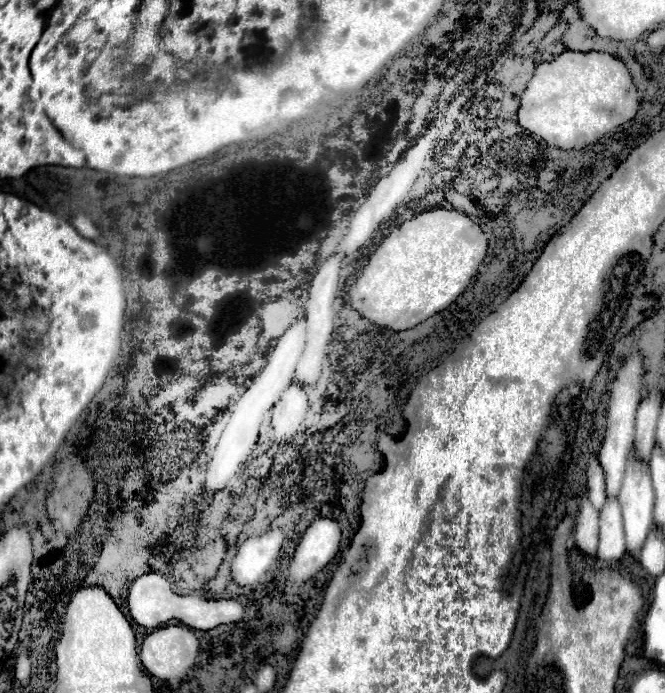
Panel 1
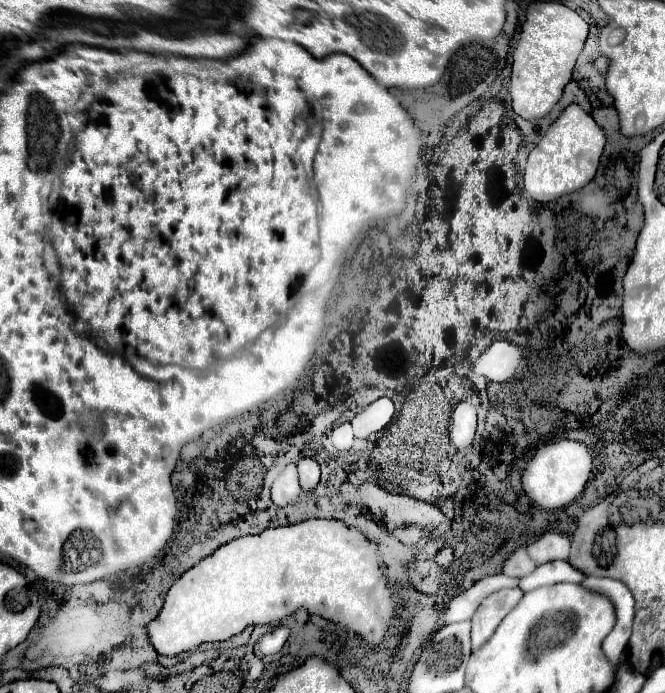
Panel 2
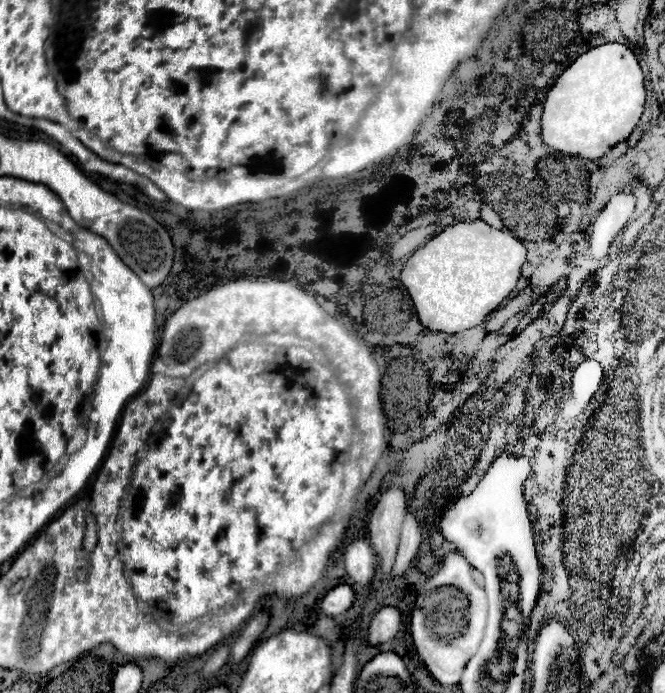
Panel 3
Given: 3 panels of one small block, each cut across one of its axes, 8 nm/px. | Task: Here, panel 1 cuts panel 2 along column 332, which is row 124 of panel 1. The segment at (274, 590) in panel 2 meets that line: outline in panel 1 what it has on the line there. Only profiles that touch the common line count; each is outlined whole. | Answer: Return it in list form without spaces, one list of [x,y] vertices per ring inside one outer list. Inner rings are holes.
[[[566,50],[552,62],[544,62],[536,68],[520,100],[518,122],[546,144],[574,150],[588,146],[606,132],[630,122],[638,108],[638,92],[622,60],[604,52]]]

